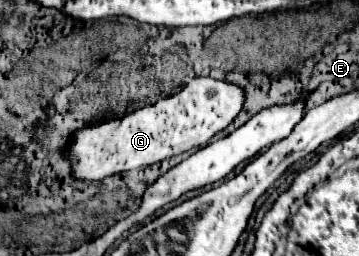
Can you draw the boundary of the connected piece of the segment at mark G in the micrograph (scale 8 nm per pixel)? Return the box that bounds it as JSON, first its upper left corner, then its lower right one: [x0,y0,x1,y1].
[60,77,246,181]

